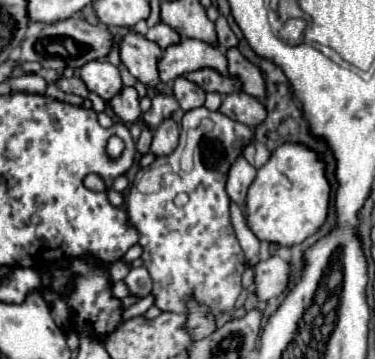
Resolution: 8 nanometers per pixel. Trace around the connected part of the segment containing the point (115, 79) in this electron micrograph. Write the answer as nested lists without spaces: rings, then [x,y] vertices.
[[[90,61],[78,69],[78,77],[84,81],[86,89],[100,95],[104,101],[110,101],[120,93],[122,81],[118,69],[108,61]]]

